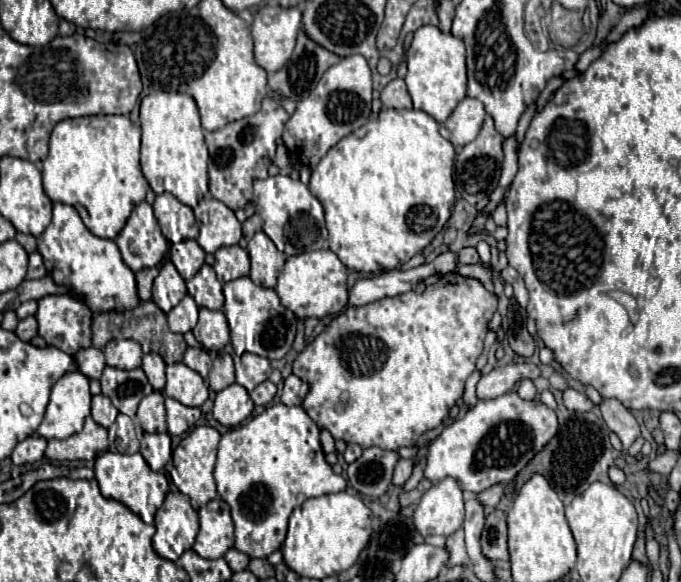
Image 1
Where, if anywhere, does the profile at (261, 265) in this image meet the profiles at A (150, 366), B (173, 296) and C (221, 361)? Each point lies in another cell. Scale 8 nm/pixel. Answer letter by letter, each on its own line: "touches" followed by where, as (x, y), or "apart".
A: apart
B: apart
C: apart

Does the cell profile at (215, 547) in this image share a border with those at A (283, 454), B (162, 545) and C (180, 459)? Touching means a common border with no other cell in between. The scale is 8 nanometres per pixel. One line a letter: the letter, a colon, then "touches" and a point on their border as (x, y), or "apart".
A: touches (231, 517)
B: touches (198, 529)
C: touches (206, 503)

